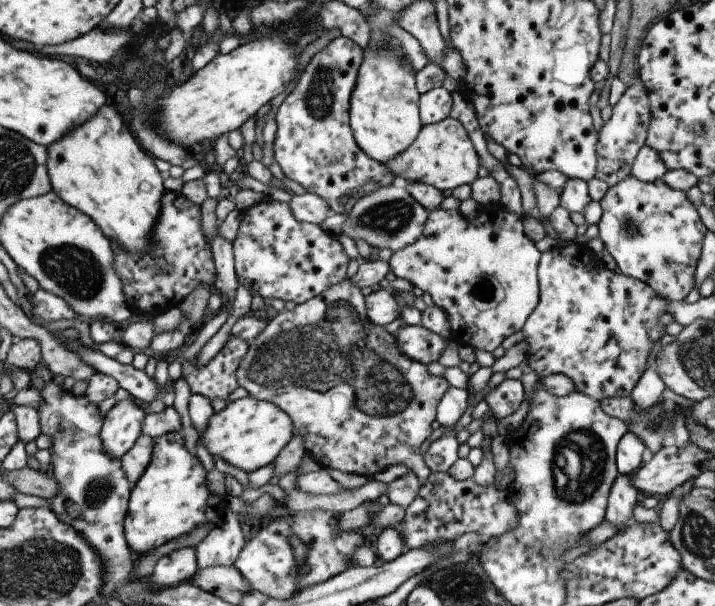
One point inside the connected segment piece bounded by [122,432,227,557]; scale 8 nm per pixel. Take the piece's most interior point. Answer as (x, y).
(170, 497)

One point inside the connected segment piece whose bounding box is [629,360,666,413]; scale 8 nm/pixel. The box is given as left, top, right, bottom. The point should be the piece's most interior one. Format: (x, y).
(647, 391)

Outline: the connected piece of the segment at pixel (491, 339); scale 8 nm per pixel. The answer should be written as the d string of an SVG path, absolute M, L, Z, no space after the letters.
M498 203L480 205L473 217L460 215L457 209L435 209L428 213L422 235L413 244L391 254L386 262L397 278L405 278L412 286L427 292L435 306L444 310L449 321L449 338L459 345L469 345L487 352L513 332L521 330L538 303L538 248L521 228L521 217L506 211Z

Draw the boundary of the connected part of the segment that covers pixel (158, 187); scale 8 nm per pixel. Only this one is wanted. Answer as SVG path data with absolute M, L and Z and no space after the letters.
M103 104L94 115L45 148L45 166L52 191L57 192L65 204L86 214L107 238L123 244L122 249L129 248L131 251L131 248L137 248L137 251L144 251L141 248L150 243L150 230L159 214L159 199L165 192L162 181L164 175L157 171L153 158L141 148L121 115L111 105Z

